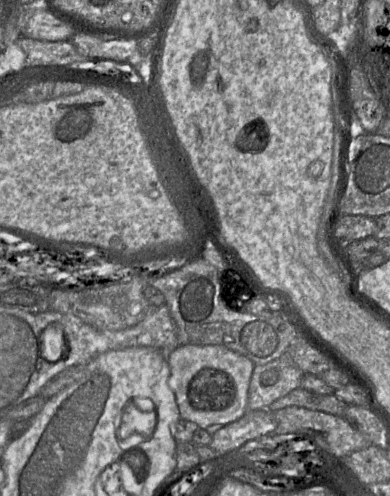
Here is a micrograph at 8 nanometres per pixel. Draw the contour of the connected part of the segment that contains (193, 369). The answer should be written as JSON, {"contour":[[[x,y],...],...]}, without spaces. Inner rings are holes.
{"contour":[[[179,345],[166,354],[171,367],[173,394],[180,417],[196,423],[199,428],[207,429],[210,425],[227,425],[243,417],[248,411],[248,391],[250,379],[255,368],[254,362],[243,354],[228,349],[224,345]],[[204,368],[214,368],[228,373],[235,384],[235,401],[227,409],[221,411],[195,410],[189,402],[189,384],[194,376]]]}

